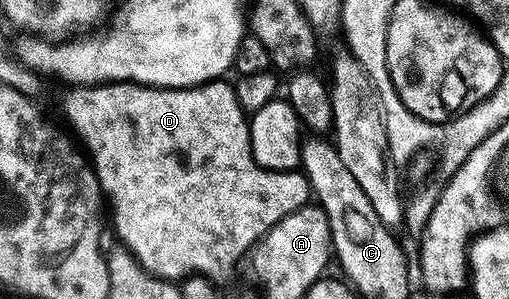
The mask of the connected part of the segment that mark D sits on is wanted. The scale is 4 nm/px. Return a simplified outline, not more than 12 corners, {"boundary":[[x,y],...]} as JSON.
{"boundary":[[233,84],[70,87],[143,271],[231,279],[300,170],[255,162]]}

